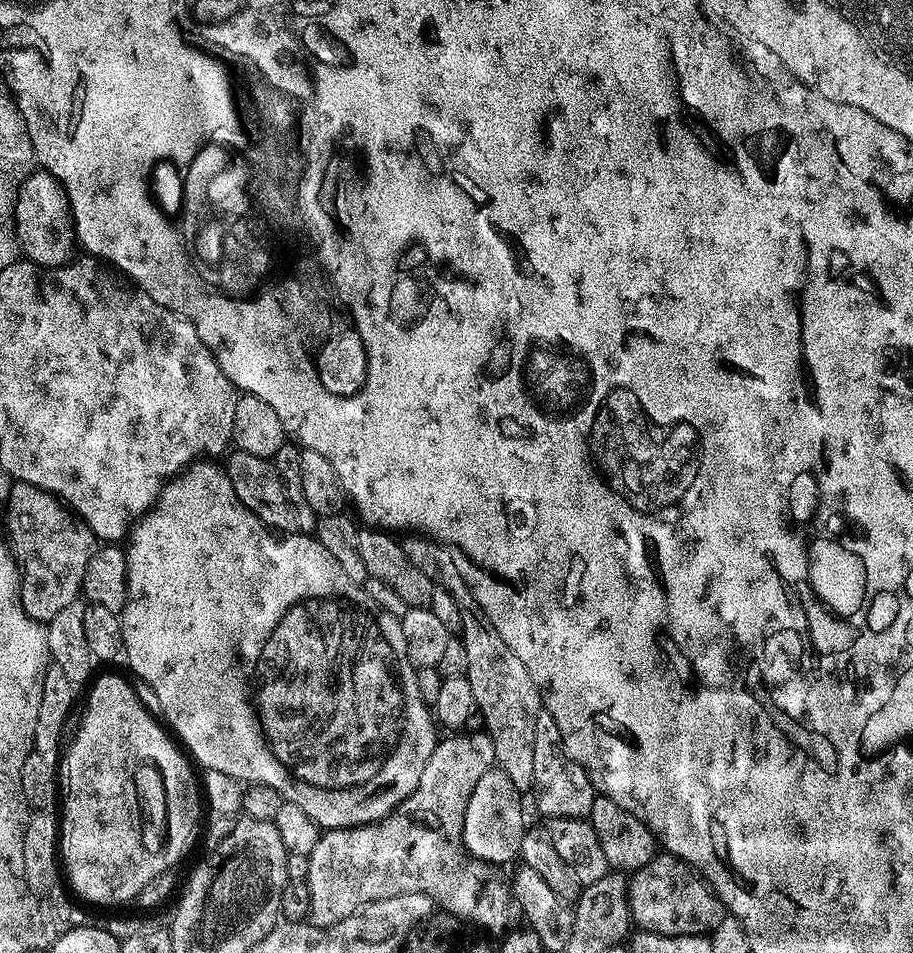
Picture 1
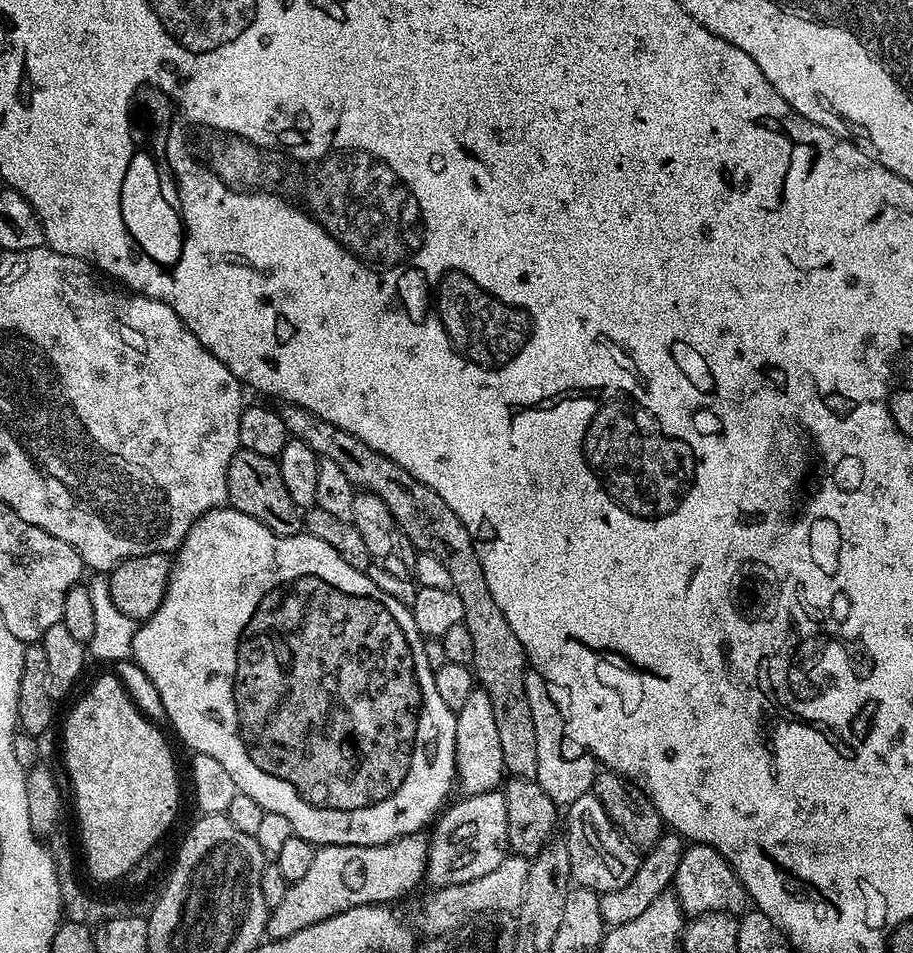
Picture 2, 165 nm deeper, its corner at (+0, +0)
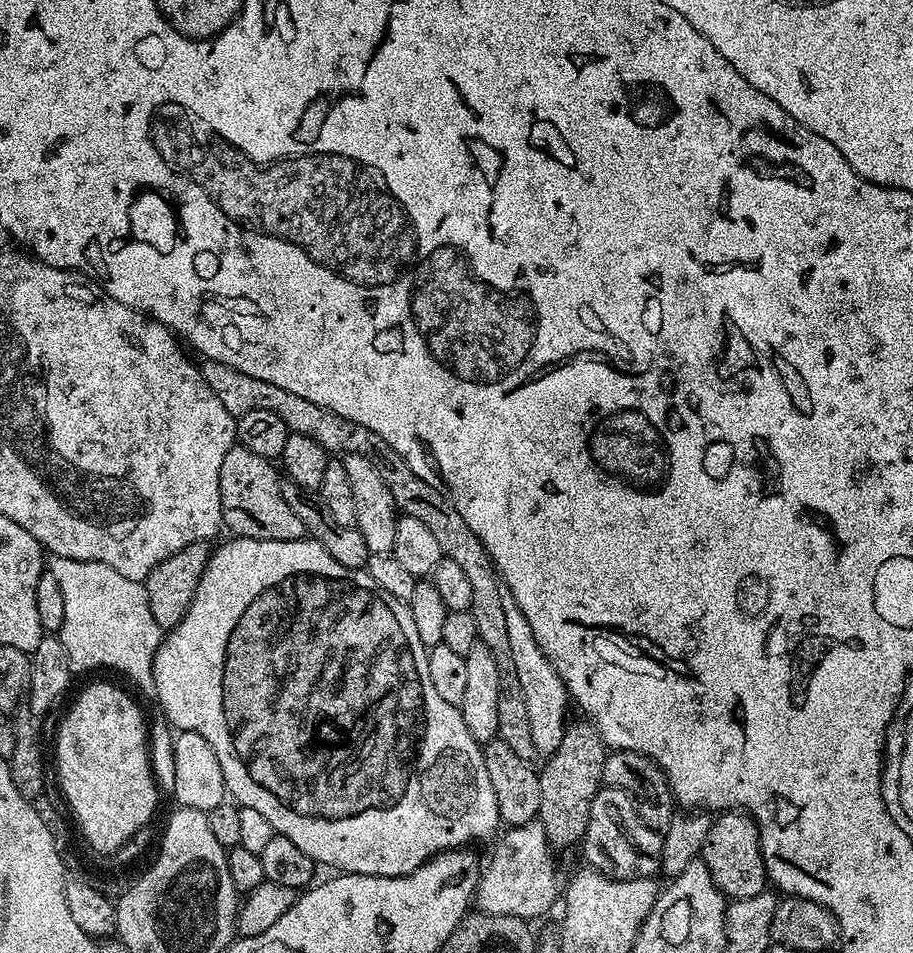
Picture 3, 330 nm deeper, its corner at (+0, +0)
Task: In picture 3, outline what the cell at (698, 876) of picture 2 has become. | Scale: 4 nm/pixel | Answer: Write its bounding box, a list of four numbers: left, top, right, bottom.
[699,810,769,901]

